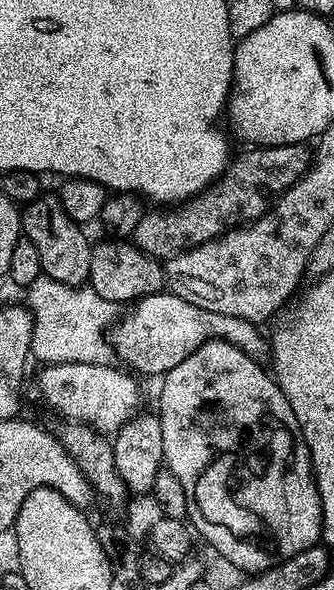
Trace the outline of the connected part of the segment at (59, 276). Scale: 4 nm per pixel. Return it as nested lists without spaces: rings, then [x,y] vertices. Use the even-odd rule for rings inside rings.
[[[46,193],[33,203],[25,204],[21,217],[23,236],[39,250],[42,274],[69,287],[83,286],[90,277],[92,239],[82,232],[85,231],[83,224],[72,221],[72,217],[64,213],[57,194]]]

